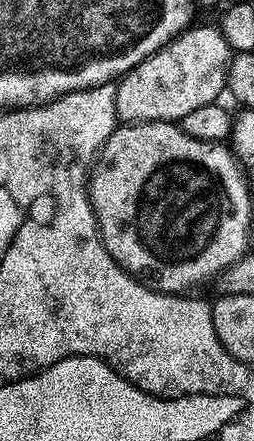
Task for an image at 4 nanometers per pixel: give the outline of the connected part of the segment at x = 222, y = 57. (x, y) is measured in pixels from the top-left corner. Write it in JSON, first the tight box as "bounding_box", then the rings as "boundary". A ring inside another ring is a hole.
{"bounding_box":[116,25,232,125],"boundary":[[[199,25],[193,26],[190,30],[178,36],[173,42],[167,46],[164,51],[165,53],[159,53],[146,59],[140,65],[136,65],[126,75],[122,76],[121,79],[117,80],[116,83],[116,113],[118,119],[123,124],[129,125],[131,123],[168,123],[171,121],[180,121],[184,117],[184,113],[192,113],[192,109],[200,109],[200,105],[208,105],[209,103],[215,102],[219,98],[218,94],[223,94],[226,86],[226,71],[230,68],[230,60],[232,58],[232,48],[230,43],[223,37],[221,30],[218,30],[215,26],[212,27],[198,27]]]}

